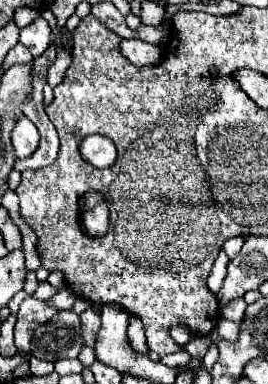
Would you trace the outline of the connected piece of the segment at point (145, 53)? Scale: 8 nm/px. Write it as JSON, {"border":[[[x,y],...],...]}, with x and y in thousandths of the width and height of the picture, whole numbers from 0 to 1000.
{"border":[[[522,99],[455,104],[448,130],[485,161],[500,161],[500,172],[575,172],[575,167],[604,161],[604,141],[612,141],[597,120],[530,109]]]}

